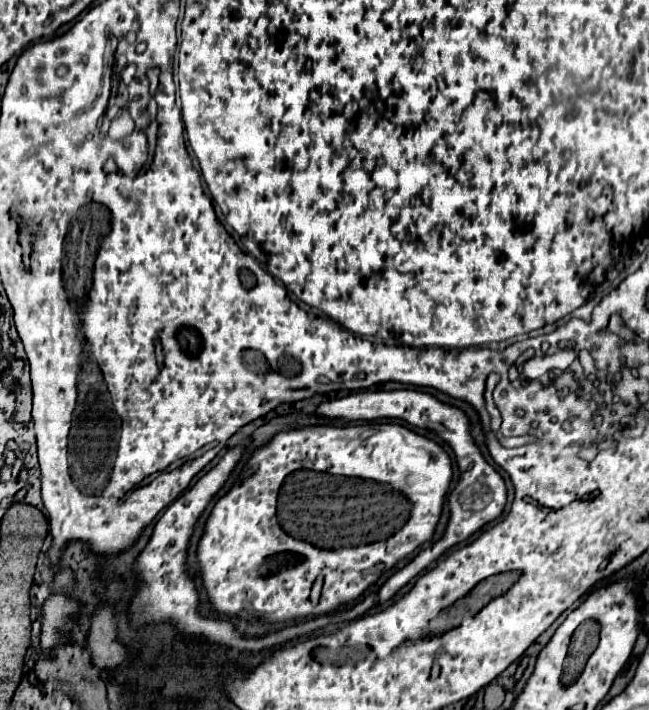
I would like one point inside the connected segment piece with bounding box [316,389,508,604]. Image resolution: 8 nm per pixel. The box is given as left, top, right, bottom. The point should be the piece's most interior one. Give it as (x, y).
(480, 482)

